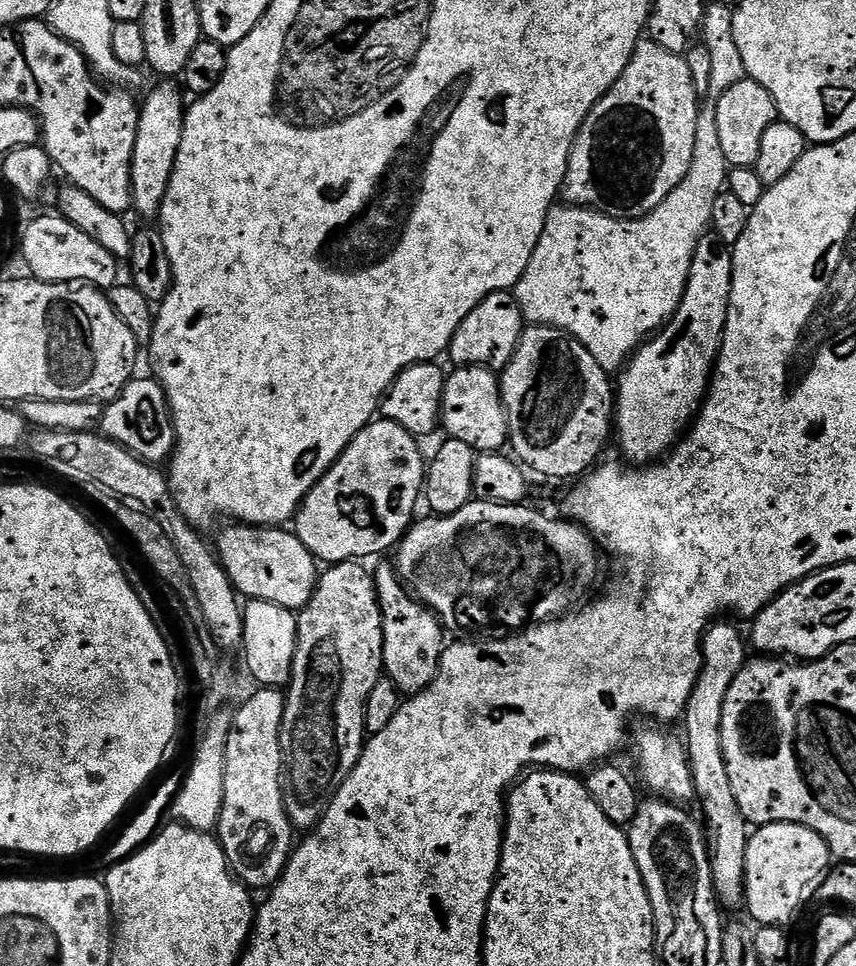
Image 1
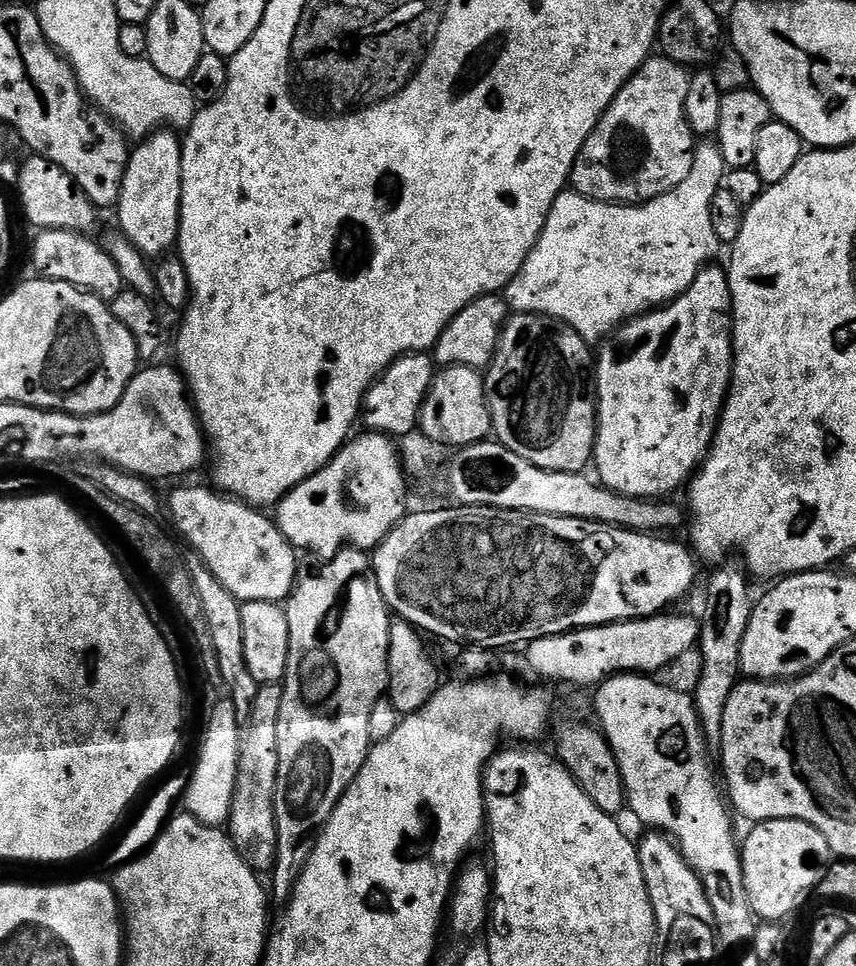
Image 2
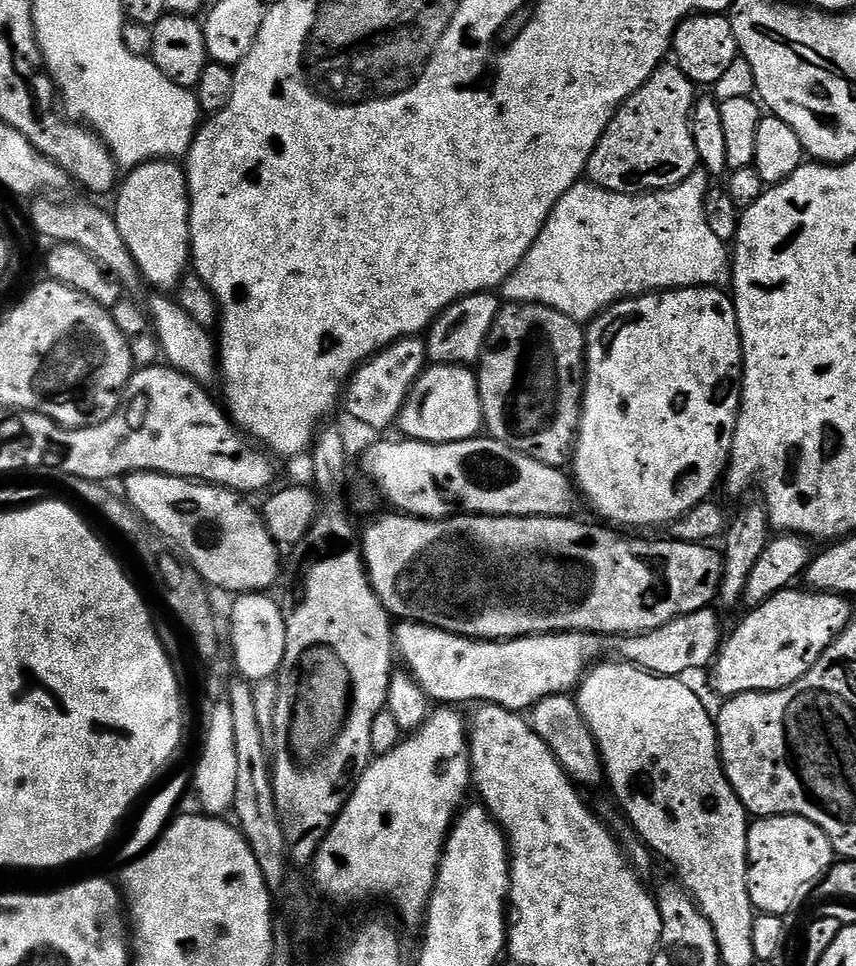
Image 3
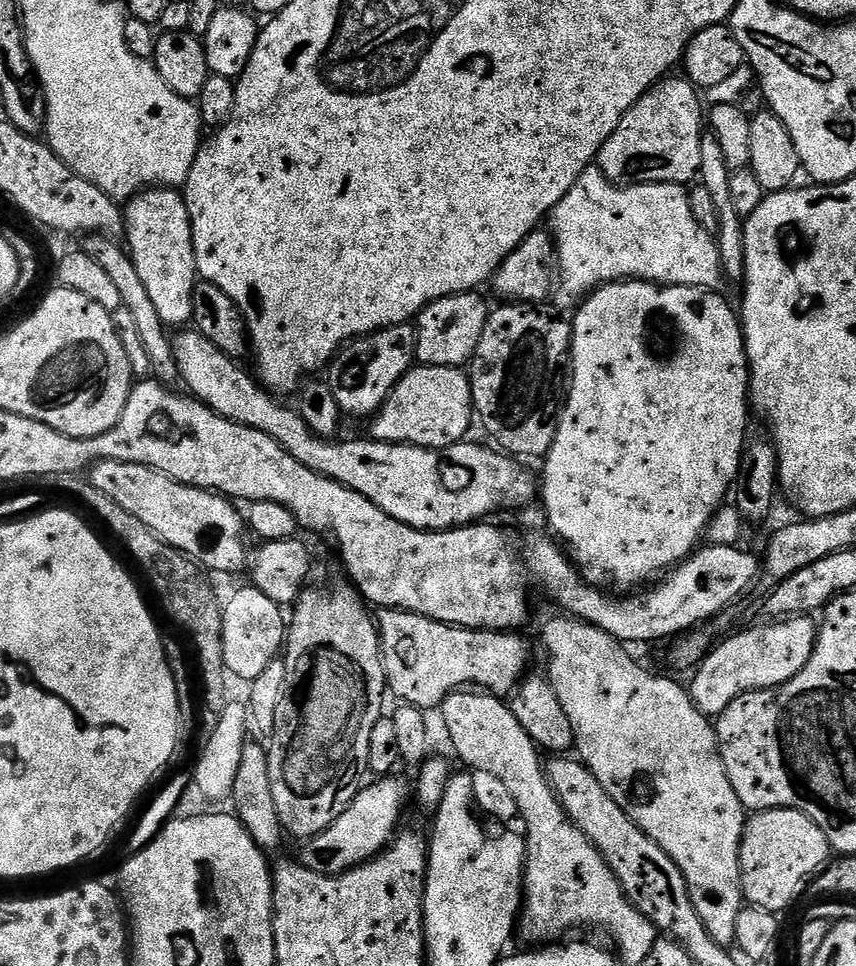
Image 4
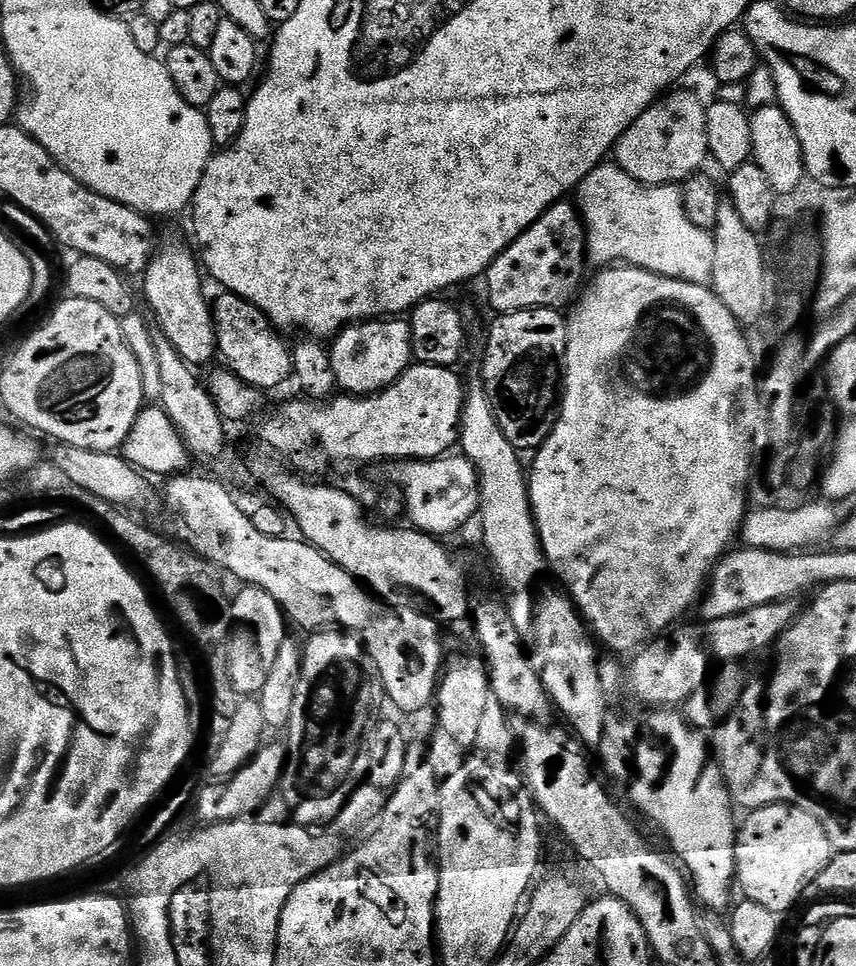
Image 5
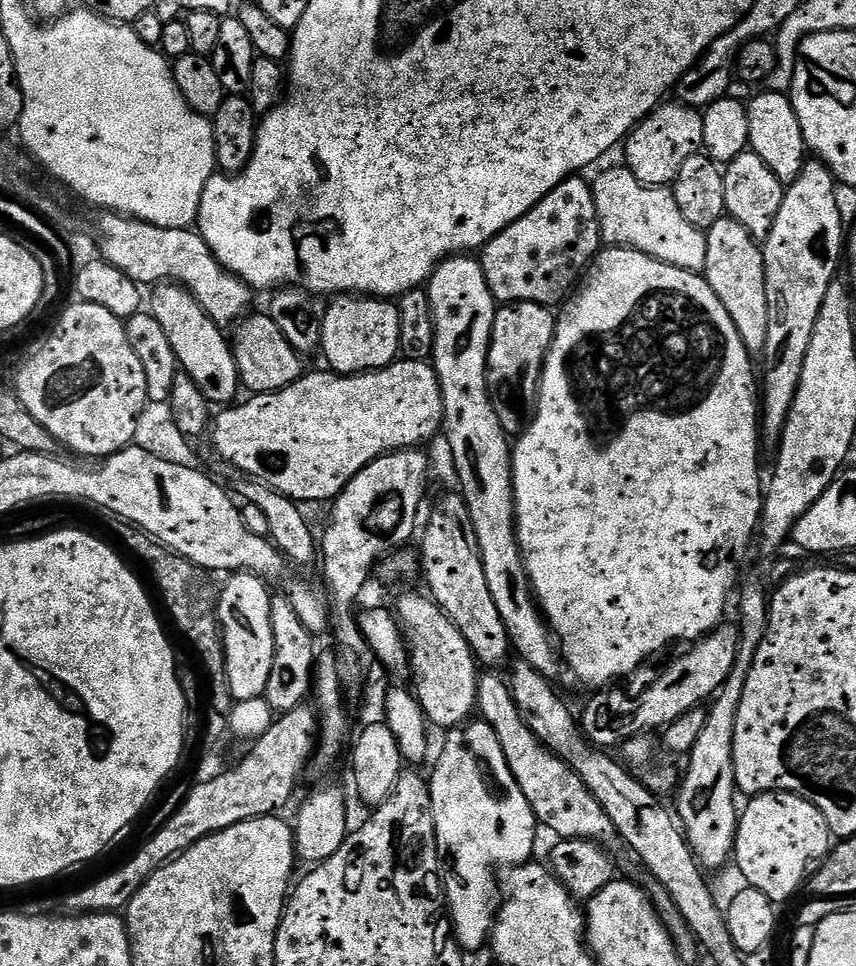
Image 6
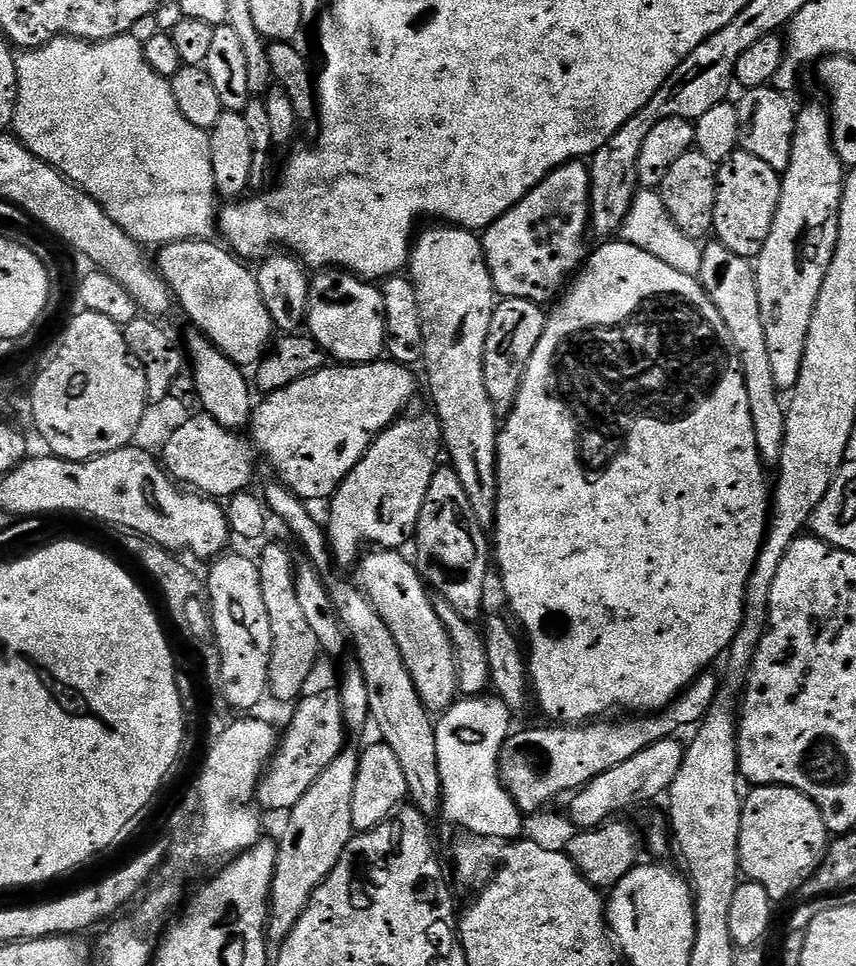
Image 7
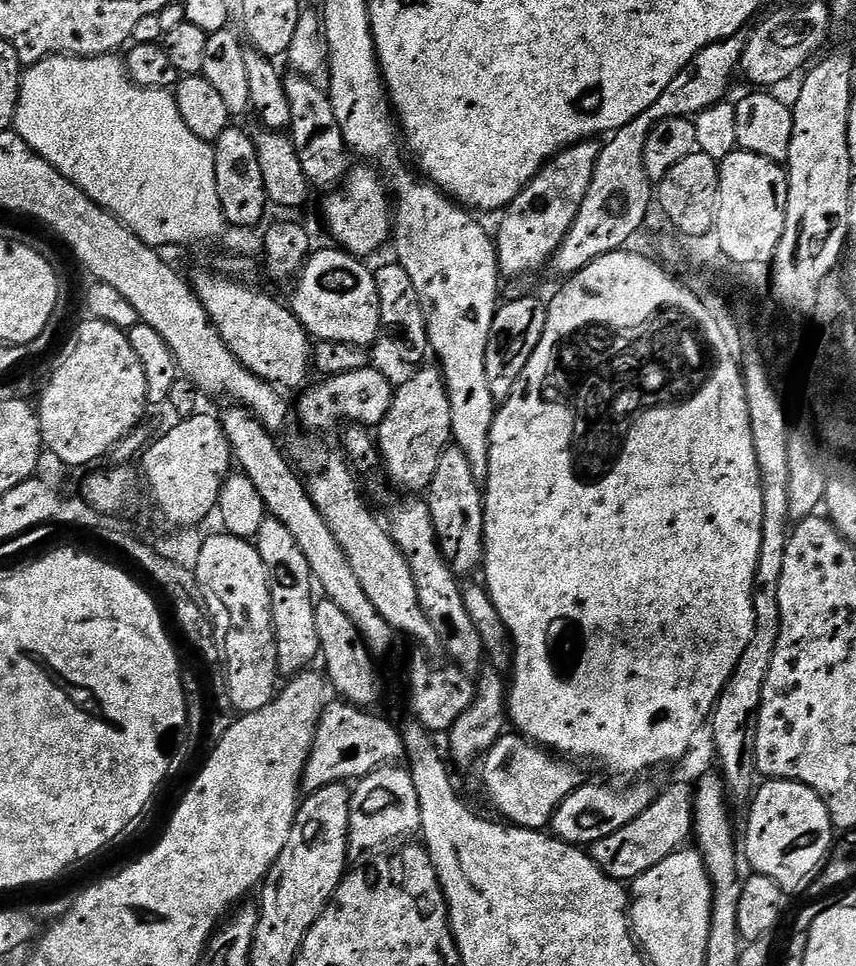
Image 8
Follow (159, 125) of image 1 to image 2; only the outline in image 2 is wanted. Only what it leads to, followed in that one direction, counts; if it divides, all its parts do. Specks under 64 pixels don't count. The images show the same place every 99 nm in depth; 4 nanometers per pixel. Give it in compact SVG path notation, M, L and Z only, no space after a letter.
M157 130L131 149L126 174L122 178L120 203L114 213L123 232L143 256L160 258L177 247L182 202L182 140L175 131Z

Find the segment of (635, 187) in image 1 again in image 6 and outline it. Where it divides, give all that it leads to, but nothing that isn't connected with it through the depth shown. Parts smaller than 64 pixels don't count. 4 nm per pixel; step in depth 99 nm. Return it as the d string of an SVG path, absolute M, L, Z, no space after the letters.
M679 102L661 103L650 115L645 116L623 141L623 163L638 178L638 182L653 186L668 186L676 179L678 170L686 158L697 155L703 149L703 115L697 109Z

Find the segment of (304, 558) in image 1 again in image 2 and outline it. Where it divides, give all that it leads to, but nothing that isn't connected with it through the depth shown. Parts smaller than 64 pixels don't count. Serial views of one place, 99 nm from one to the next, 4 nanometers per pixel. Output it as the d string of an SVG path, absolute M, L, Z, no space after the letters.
M176 488L166 496L166 516L172 519L180 536L192 547L191 551L203 558L204 565L234 594L241 602L257 600L258 602L284 602L296 586L297 549L278 530L275 519L261 509L245 504L227 494L208 488Z

